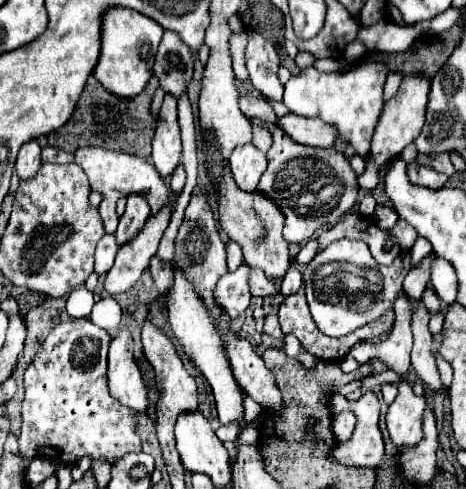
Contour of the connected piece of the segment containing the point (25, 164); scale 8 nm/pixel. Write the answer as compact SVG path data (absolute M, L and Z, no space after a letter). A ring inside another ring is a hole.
M36 139L26 141L18 151L16 173L20 179L32 179L40 169L40 145Z

